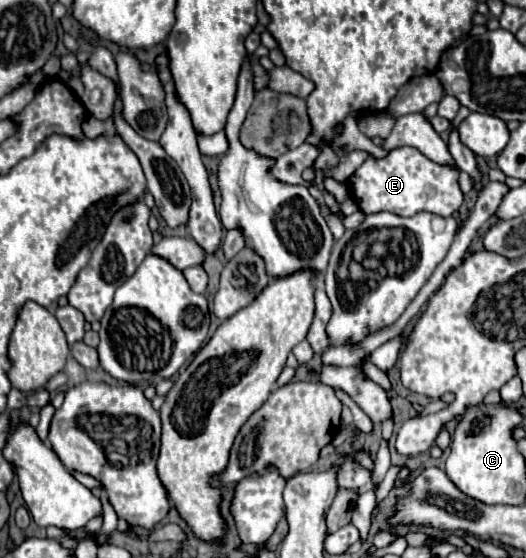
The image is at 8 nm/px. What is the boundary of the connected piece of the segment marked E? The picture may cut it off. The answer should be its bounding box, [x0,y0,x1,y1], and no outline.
[351,148,463,216]

